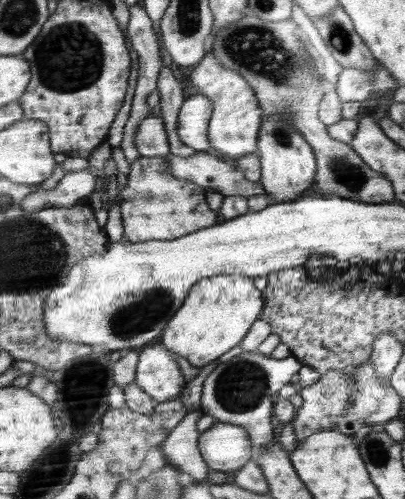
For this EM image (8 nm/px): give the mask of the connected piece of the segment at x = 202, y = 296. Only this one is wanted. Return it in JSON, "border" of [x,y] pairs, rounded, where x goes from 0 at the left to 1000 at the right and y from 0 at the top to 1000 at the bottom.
{"border":[[[531,551],[531,561],[501,559],[479,571],[469,593],[452,603],[447,617],[430,629],[398,677],[398,691],[457,715],[472,733],[501,735],[560,701],[580,697],[617,657],[640,641],[649,621],[644,585],[625,565],[541,565],[570,561],[570,553]]]}

